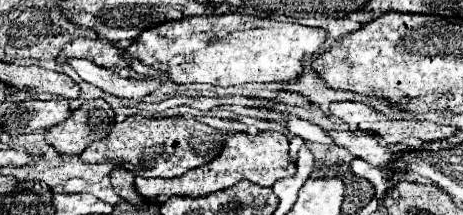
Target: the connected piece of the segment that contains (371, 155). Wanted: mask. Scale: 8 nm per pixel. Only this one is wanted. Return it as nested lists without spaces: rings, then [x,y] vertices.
[[[330,131],[330,135],[334,137],[334,141],[340,147],[348,149],[350,153],[354,153],[356,157],[360,157],[364,161],[370,161],[376,167],[386,167],[396,159],[396,155],[386,149],[386,145],[378,143],[378,139],[368,135],[368,133],[360,133],[358,137],[354,137],[350,131],[348,133]]]

